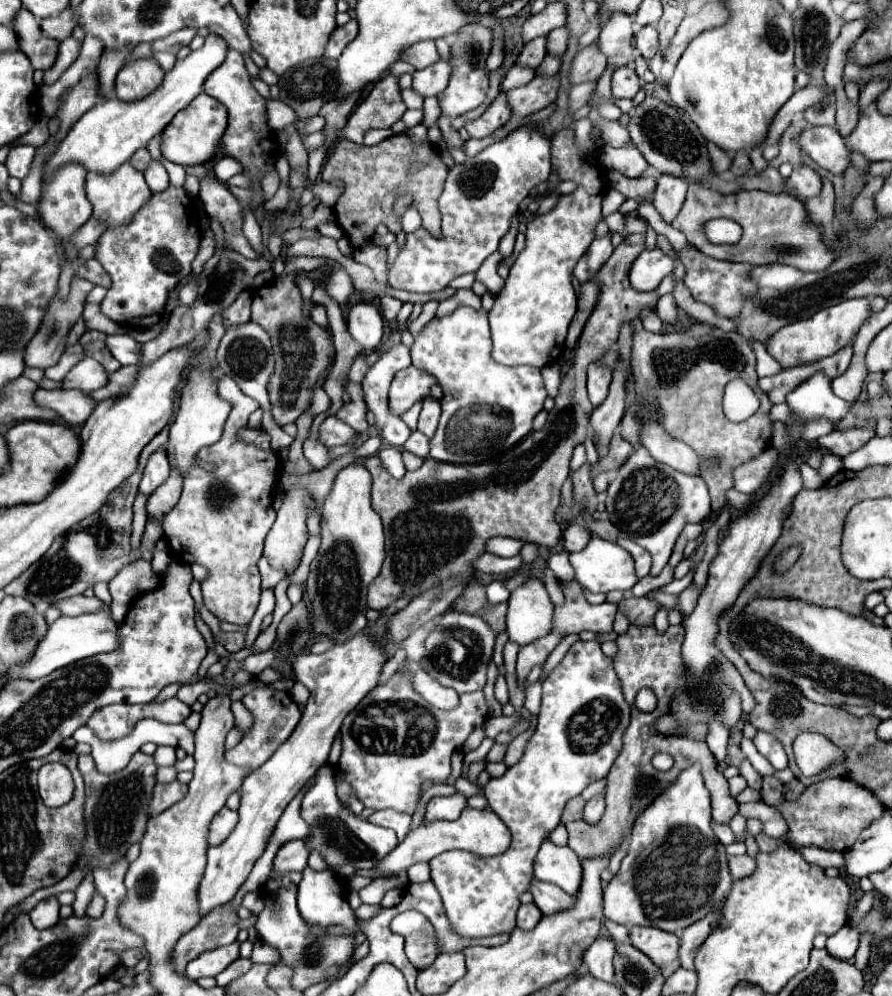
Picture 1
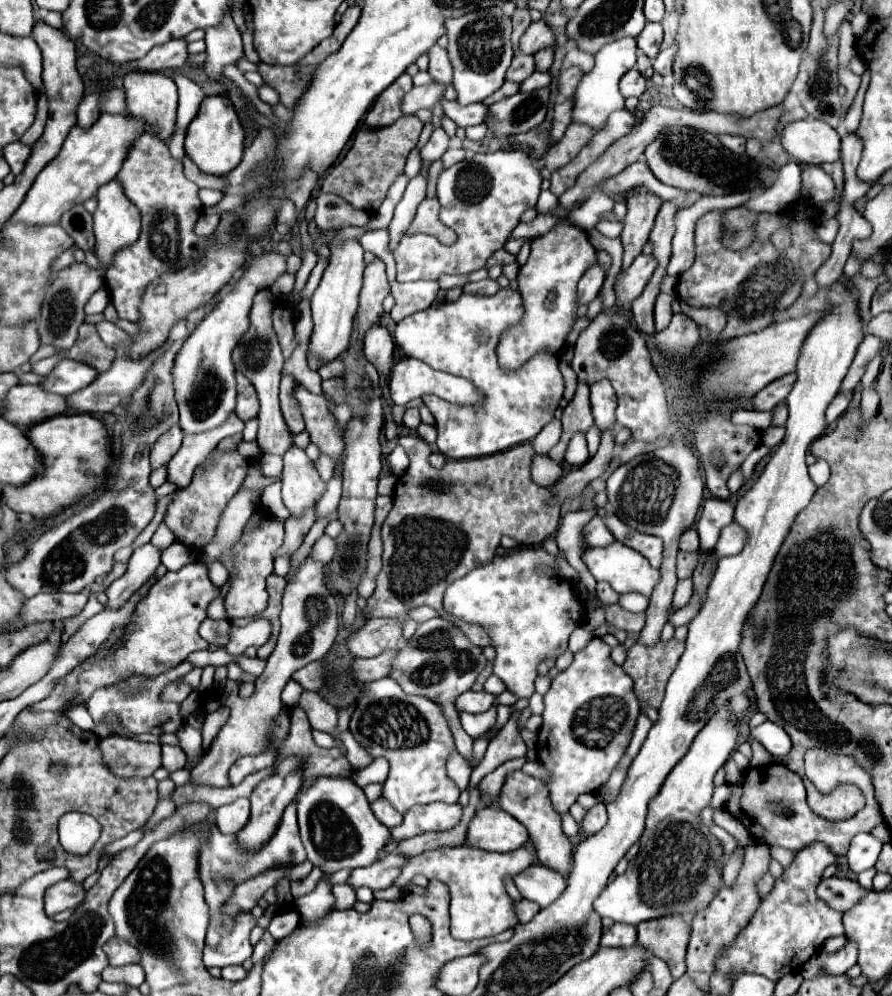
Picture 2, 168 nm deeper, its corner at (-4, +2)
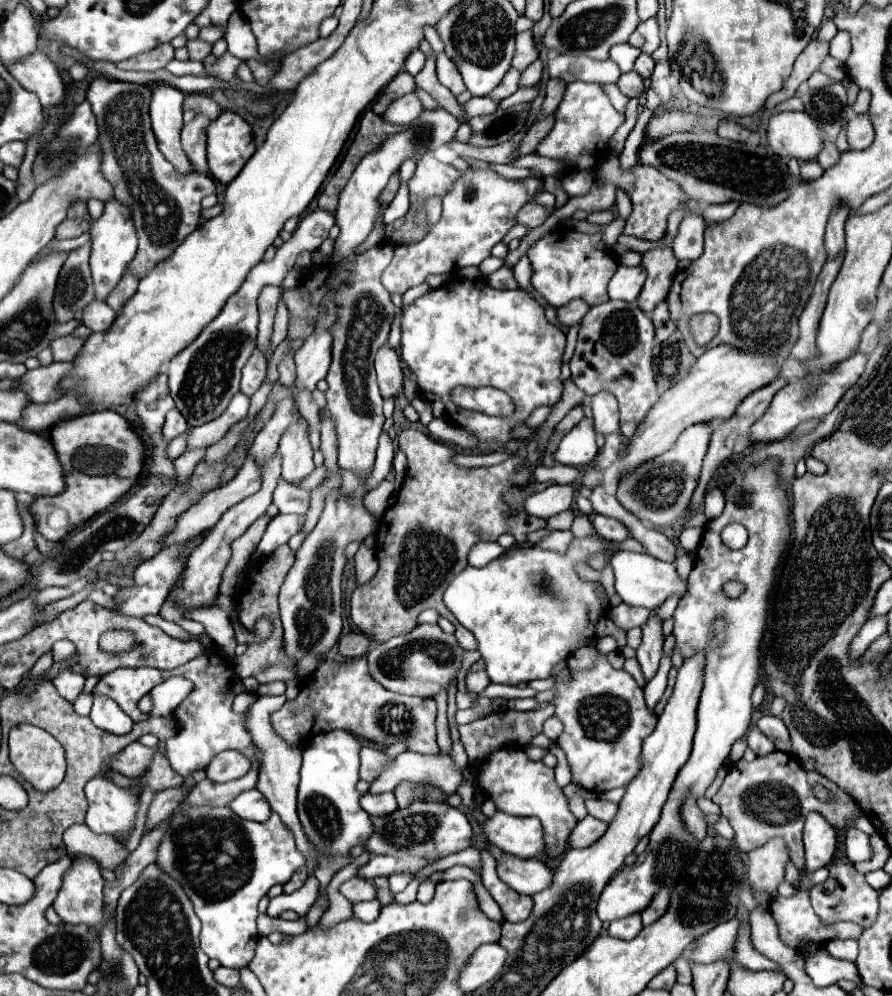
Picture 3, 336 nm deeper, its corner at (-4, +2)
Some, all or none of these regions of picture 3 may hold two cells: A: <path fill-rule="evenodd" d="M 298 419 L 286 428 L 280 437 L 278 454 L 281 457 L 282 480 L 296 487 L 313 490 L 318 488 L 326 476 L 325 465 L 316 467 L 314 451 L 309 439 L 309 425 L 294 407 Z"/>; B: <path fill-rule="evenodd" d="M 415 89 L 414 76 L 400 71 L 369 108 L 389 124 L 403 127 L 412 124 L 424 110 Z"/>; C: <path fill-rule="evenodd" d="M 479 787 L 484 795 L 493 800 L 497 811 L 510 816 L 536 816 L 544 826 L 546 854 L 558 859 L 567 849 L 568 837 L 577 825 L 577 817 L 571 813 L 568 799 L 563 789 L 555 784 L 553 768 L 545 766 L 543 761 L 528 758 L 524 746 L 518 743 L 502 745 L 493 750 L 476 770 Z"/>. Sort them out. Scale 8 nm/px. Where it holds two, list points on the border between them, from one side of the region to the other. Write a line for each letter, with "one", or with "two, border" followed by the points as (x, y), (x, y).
A: two, border (315, 466), (306, 477), (296, 485)
B: two, border (414, 91), (397, 97), (381, 115)
C: one

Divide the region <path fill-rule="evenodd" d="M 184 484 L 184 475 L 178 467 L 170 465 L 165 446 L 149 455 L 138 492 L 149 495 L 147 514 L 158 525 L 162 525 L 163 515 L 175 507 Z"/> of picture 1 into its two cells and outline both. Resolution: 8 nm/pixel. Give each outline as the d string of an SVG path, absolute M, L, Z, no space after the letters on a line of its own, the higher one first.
M165 446L159 447L155 453L149 455L146 462L138 492L147 495L153 494L163 481L167 480L172 465L170 465L169 455Z
M172 466L167 480L163 481L163 484L160 484L155 492L149 495L149 501L147 501L148 517L152 517L161 526L164 513L175 507L176 502L178 502L183 484L182 471L178 470L178 467Z

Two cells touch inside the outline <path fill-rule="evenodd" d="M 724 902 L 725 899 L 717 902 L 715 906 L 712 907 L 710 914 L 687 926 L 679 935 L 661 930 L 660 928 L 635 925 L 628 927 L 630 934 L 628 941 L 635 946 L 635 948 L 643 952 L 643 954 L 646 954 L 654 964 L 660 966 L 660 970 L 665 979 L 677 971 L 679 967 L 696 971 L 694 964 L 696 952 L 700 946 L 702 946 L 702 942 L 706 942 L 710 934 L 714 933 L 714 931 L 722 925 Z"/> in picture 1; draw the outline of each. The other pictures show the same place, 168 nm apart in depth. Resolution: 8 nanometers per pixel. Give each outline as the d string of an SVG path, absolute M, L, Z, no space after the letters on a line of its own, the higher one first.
M725 899L717 902L710 914L680 932L678 957L682 968L696 971L694 964L696 952L702 946L702 942L706 942L710 934L722 925L724 902Z
M630 926L628 927L630 936L628 941L630 944L638 948L643 954L646 954L654 964L660 966L660 970L667 979L675 971L681 967L678 950L680 946L679 935L675 933L667 932L666 930L661 930L660 928L655 927L646 927L646 926Z

